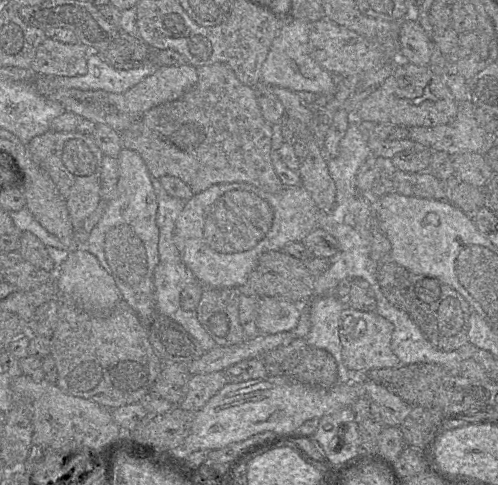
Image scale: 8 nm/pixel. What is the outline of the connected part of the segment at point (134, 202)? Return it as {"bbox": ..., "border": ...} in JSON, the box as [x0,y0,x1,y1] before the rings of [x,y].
{"bbox":[85,148,159,322],"border":[[[122,148],[116,159],[119,167],[117,197],[108,202],[105,213],[89,233],[85,248],[113,277],[122,299],[141,322],[141,318],[149,318],[156,310],[153,274],[159,262],[157,197],[152,176],[137,152]]]}

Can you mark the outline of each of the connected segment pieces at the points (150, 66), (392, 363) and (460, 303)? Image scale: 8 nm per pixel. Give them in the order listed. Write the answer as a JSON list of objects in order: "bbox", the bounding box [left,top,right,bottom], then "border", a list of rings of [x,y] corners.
[{"bbox":[51,52,161,93],"border":[[[90,52],[87,57],[87,73],[81,76],[64,77],[55,76],[51,79],[55,79],[61,87],[64,88],[75,88],[80,90],[103,90],[110,93],[124,93],[145,77],[151,75],[155,69],[161,65],[157,65],[153,59],[146,60],[141,66],[132,68],[129,70],[119,70],[108,65],[97,52]]]},{"bbox":[339,305,400,376],"border":[[[346,305],[339,322],[339,338],[342,359],[353,376],[366,374],[372,369],[394,368],[400,365],[399,358],[391,350],[394,326],[377,312],[364,312]]]},{"bbox":[376,260,472,352],"border":[[[392,260],[379,263],[376,280],[387,301],[405,312],[435,349],[451,352],[469,343],[469,317],[472,309],[453,287],[435,276],[415,274]]]}]

